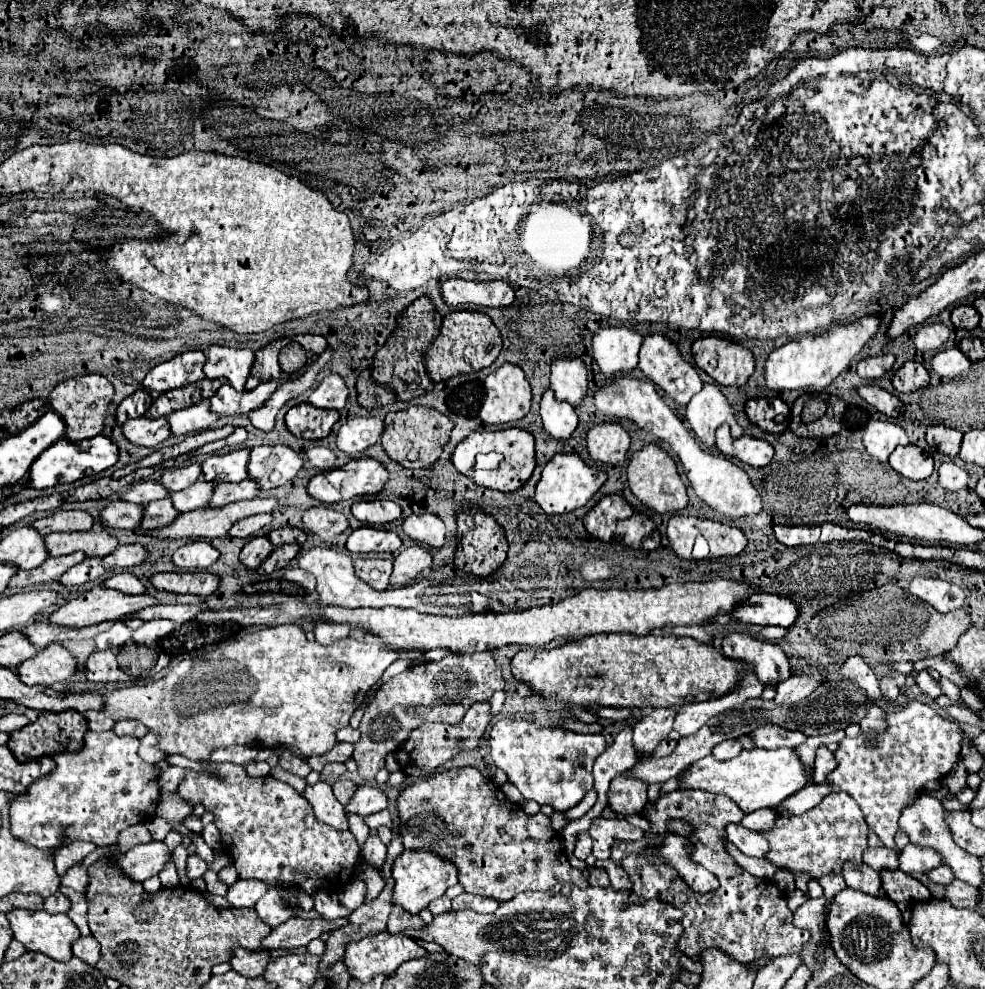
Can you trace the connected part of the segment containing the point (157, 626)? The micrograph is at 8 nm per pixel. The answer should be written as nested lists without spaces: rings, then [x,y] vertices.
[[[157,619],[157,621],[147,621],[141,629],[137,629],[133,633],[133,641],[141,643],[141,645],[149,645],[155,647],[163,637],[167,637],[171,631],[175,629],[173,621],[167,619]]]

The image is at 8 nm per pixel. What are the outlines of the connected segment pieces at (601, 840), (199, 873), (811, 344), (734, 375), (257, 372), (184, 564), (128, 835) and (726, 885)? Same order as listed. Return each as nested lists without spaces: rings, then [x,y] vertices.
[[[597,817],[593,819],[591,827],[589,827],[589,835],[593,839],[593,855],[601,861],[605,861],[611,853],[611,845],[613,839],[625,839],[625,841],[637,841],[641,839],[645,833],[639,827],[633,827],[631,823],[627,823],[625,819],[605,819],[605,817]]]
[[[191,855],[191,857],[187,859],[187,877],[189,877],[191,881],[195,881],[195,879],[203,877],[209,869],[219,871],[223,865],[227,865],[227,859],[225,859],[225,857],[221,857],[219,861],[207,863],[207,861],[203,861],[199,855]]]
[[[863,317],[849,325],[839,325],[817,337],[801,337],[779,349],[775,349],[765,361],[765,385],[773,391],[793,391],[793,389],[825,389],[831,381],[851,363],[851,359],[863,349],[863,345],[875,335],[879,327],[879,317]]]
[[[701,337],[693,343],[695,365],[719,385],[741,387],[753,375],[755,361],[749,349],[721,337]]]
[[[275,339],[275,341],[271,341],[265,347],[261,347],[255,353],[255,365],[253,365],[251,377],[247,379],[245,389],[255,389],[263,381],[285,377],[283,369],[279,367],[279,361],[277,361],[277,355],[279,355],[279,351],[281,351],[283,345],[285,345],[285,339]]]
[[[197,539],[197,541],[191,541],[183,547],[179,547],[175,553],[173,553],[173,563],[181,569],[187,569],[187,571],[195,571],[195,569],[207,569],[209,565],[213,565],[215,561],[219,559],[219,551],[203,541],[203,539]]]
[[[145,822],[127,827],[127,829],[121,831],[119,841],[117,841],[119,847],[121,847],[119,853],[125,853],[127,847],[131,847],[131,845],[137,845],[137,843],[148,843],[151,839],[151,834],[149,833]]]
[[[677,789],[659,797],[653,803],[653,809],[645,811],[645,817],[651,821],[653,835],[661,835],[667,829],[667,821],[671,817],[679,817],[689,821],[695,827],[695,833],[689,835],[693,843],[693,851],[689,853],[692,861],[707,867],[719,879],[719,887],[709,895],[697,895],[689,891],[677,875],[673,875],[671,867],[665,863],[645,863],[641,855],[629,855],[623,859],[621,867],[629,873],[633,881],[633,891],[641,897],[655,897],[685,911],[683,917],[683,935],[679,939],[679,951],[695,959],[701,949],[719,949],[727,957],[739,963],[749,963],[759,959],[761,955],[781,957],[799,953],[803,943],[811,937],[809,931],[797,929],[793,921],[793,913],[787,907],[787,895],[779,891],[771,881],[763,881],[743,871],[725,851],[721,839],[725,837],[727,823],[739,823],[743,819],[743,811],[725,795],[713,795],[707,791],[685,791]]]

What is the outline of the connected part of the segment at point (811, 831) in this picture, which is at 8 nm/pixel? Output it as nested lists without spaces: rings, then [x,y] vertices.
[[[845,791],[829,793],[819,805],[809,809],[805,815],[779,815],[773,829],[759,831],[769,841],[769,851],[765,859],[777,869],[791,873],[805,873],[811,879],[821,879],[825,875],[841,875],[843,863],[851,861],[855,867],[861,865],[861,855],[867,849],[867,825],[861,809]]]

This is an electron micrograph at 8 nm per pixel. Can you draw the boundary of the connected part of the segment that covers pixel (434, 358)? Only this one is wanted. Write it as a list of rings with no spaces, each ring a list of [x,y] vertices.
[[[451,311],[443,317],[439,335],[433,339],[425,353],[425,365],[427,373],[433,381],[449,379],[453,375],[479,371],[483,367],[489,367],[501,351],[501,335],[495,323],[489,319],[489,315],[479,311]]]

